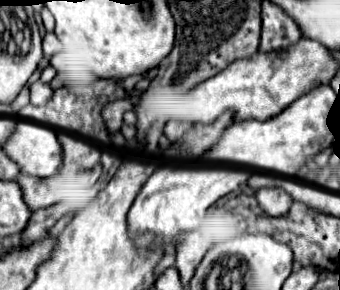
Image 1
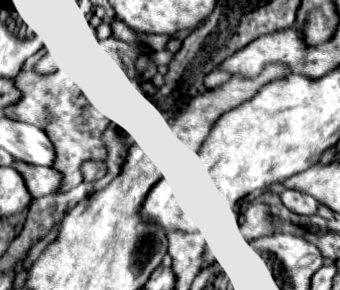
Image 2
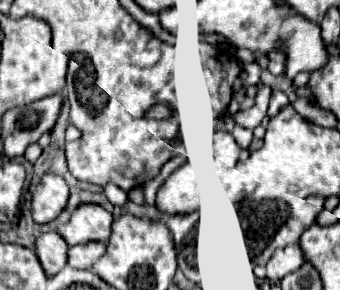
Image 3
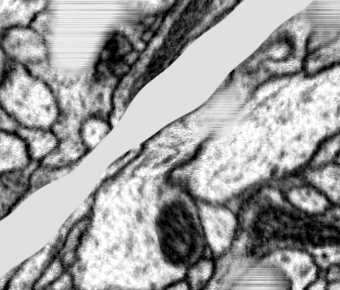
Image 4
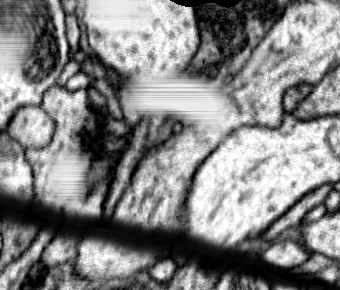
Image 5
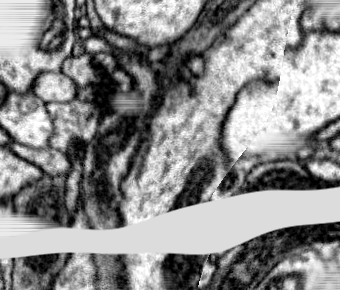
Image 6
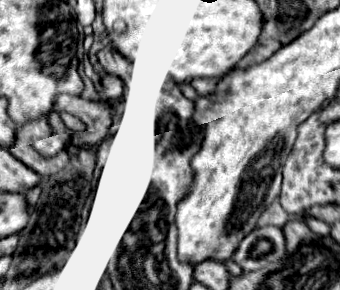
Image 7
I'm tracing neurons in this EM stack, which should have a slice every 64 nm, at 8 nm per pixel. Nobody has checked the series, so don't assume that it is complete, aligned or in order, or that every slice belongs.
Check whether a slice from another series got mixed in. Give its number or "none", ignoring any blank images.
3

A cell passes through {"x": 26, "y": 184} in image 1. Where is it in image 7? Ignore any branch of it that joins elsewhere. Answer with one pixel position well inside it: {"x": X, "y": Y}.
{"x": 27, "y": 153}

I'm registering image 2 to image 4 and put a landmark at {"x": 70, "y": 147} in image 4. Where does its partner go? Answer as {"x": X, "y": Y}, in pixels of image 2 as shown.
{"x": 67, "y": 179}

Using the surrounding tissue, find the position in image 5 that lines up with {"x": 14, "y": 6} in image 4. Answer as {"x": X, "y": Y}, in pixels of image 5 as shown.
{"x": 19, "y": 83}

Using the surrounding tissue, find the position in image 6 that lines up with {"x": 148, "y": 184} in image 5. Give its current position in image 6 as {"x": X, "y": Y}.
{"x": 168, "y": 140}

